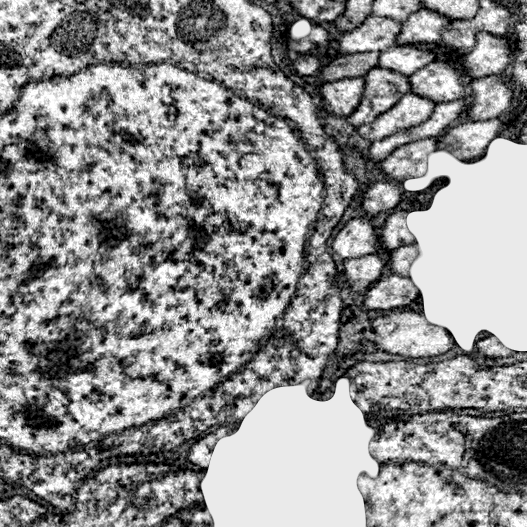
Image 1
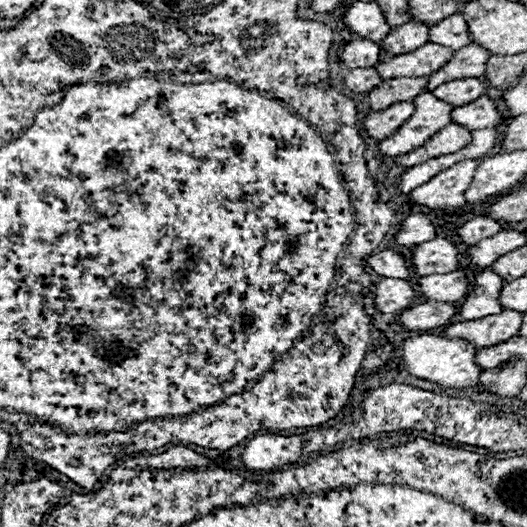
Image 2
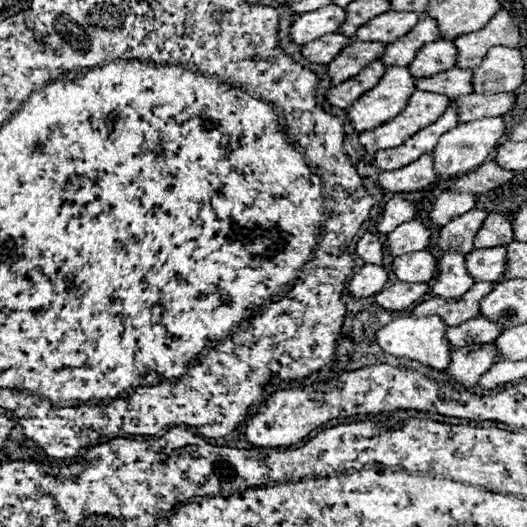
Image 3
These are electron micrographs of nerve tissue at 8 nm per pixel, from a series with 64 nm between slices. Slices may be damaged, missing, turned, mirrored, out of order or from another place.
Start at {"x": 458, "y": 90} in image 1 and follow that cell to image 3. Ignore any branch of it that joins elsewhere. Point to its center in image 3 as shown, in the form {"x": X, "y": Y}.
{"x": 456, "y": 82}

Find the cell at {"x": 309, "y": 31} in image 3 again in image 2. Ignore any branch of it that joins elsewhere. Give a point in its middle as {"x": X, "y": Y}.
{"x": 362, "y": 53}

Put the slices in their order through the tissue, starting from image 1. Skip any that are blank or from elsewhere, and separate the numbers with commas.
1, 2, 3

